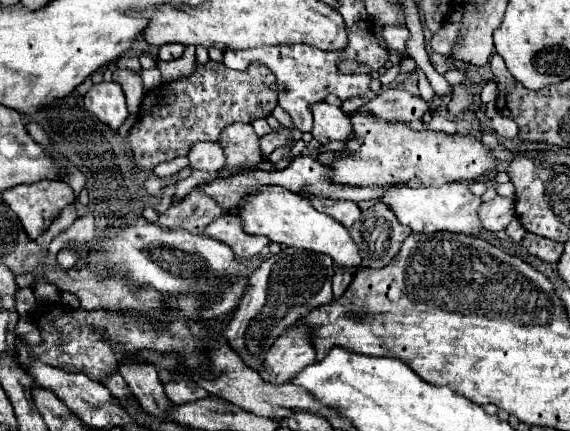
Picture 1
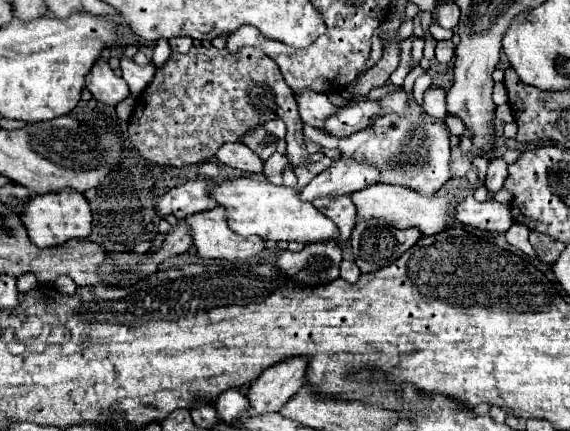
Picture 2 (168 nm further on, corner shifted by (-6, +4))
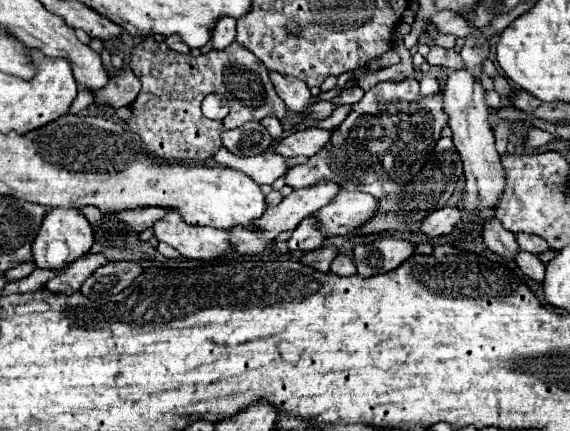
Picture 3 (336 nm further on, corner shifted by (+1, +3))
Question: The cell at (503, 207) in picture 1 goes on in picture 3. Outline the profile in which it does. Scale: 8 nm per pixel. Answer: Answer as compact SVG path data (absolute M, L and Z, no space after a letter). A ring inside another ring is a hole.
M443 207L437 209L433 213L429 213L425 217L425 221L421 223L421 233L427 237L441 237L441 235L449 235L455 227L455 223L461 219L461 209L457 207Z

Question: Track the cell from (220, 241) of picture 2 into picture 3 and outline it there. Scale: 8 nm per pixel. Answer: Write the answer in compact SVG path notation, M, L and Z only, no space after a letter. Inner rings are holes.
M169 211L161 221L153 223L153 235L175 247L187 259L215 259L229 251L229 231L187 225L175 211Z

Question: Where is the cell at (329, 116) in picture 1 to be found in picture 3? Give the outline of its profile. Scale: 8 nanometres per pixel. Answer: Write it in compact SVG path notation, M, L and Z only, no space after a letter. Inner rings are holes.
M269 73L275 89L277 89L277 95L285 101L287 109L295 111L295 113L303 113L309 105L309 99L311 99L311 93L309 93L309 87L297 79L297 77L285 77L281 73Z

